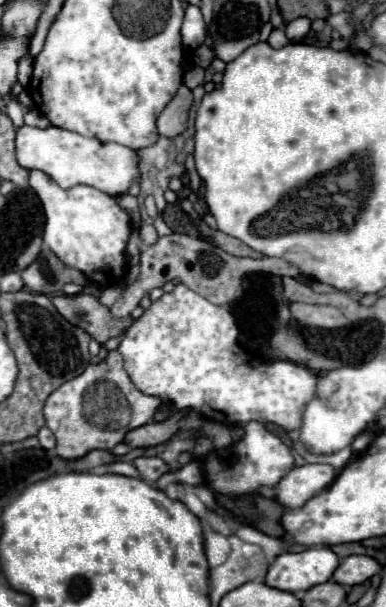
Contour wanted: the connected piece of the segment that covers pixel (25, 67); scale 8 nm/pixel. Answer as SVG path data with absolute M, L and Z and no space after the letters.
M29 50L23 54L23 58L19 58L17 66L19 66L17 78L19 78L19 82L21 82L23 86L27 86L27 84L29 84L29 78L31 78L31 72L33 72L33 56L29 54Z

